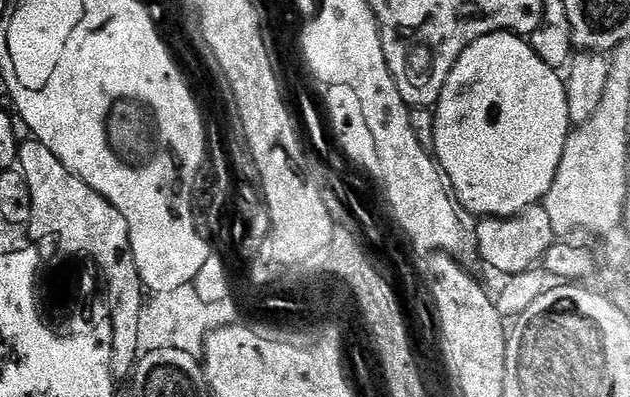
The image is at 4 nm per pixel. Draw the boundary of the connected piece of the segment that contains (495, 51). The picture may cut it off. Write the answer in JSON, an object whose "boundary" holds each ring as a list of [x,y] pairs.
{"boundary":[[[502,32],[488,34],[479,40],[475,40],[459,56],[459,60],[451,68],[451,72],[445,81],[445,87],[441,90],[441,98],[437,101],[434,116],[435,146],[432,153],[439,163],[456,201],[466,211],[477,214],[476,216],[488,216],[490,218],[512,218],[515,214],[522,214],[530,206],[536,206],[544,199],[545,194],[551,188],[555,180],[557,169],[560,166],[560,158],[563,156],[566,142],[571,133],[571,121],[568,112],[568,96],[566,83],[558,71],[552,70],[538,54],[533,51],[532,45],[522,35]]]}

